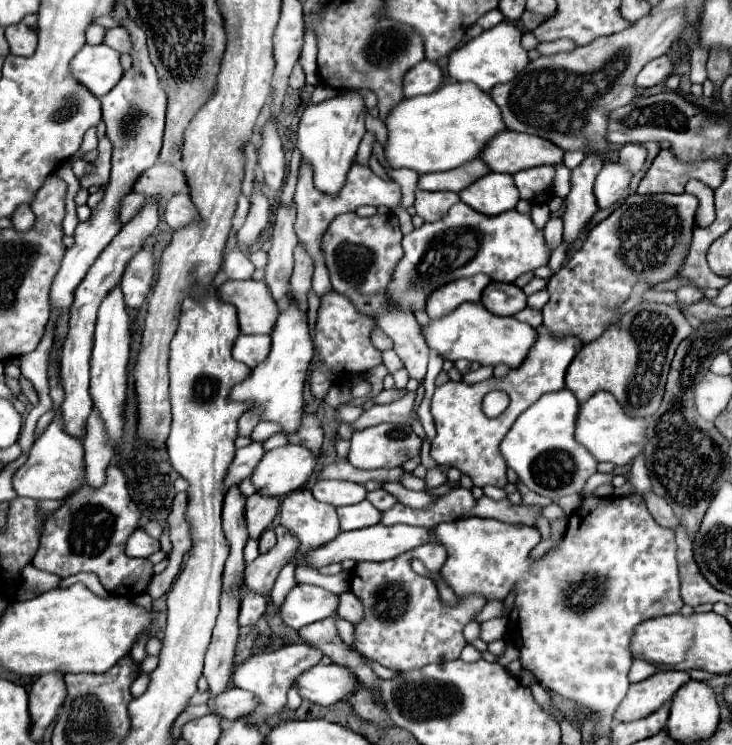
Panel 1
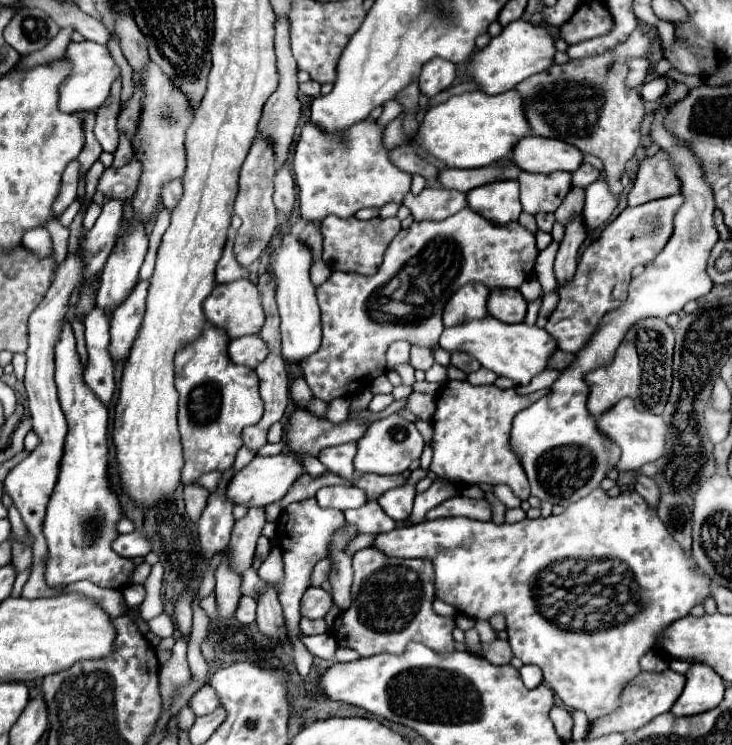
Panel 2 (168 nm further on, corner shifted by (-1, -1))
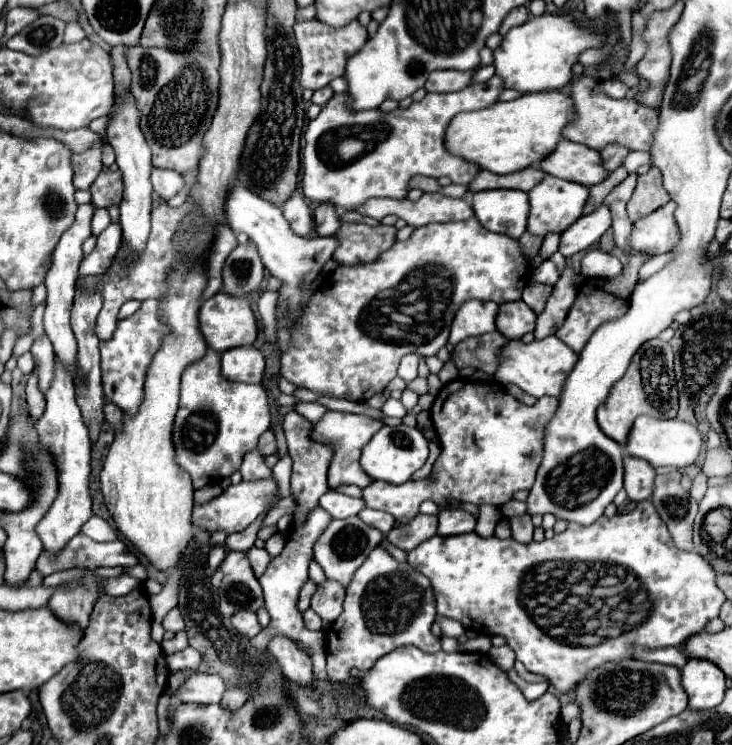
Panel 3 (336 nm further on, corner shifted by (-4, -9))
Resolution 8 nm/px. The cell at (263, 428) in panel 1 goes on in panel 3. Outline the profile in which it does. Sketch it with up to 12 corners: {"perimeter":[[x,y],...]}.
{"perimeter":[[272,430],[260,436],[262,454],[276,454],[278,444]]}

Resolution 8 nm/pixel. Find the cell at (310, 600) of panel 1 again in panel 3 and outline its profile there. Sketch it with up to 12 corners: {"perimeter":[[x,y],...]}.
{"perimeter":[[326,580],[312,596],[312,610],[326,622],[342,614],[344,588]]}

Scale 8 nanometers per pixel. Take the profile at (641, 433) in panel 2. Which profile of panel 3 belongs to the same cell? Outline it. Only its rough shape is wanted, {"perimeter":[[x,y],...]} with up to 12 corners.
{"perimeter":[[638,416],[624,450],[654,468],[688,466],[702,434],[690,422]]}

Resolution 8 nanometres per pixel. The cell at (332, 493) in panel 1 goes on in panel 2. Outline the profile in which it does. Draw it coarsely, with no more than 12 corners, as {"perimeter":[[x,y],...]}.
{"perimeter":[[327,486],[317,492],[323,508],[349,510],[367,502],[357,486]]}

